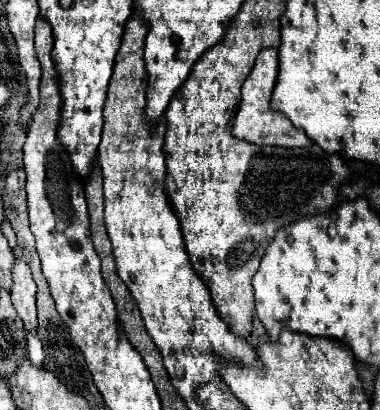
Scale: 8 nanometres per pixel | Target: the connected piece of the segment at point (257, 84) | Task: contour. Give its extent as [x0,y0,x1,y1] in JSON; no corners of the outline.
[232,48,312,148]

